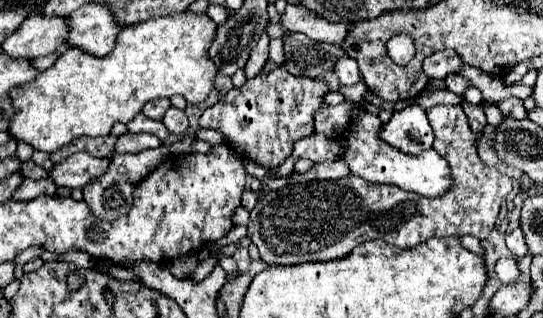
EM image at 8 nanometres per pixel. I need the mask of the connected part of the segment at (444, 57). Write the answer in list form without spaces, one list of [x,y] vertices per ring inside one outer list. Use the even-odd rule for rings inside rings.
[[[442,50],[436,52],[436,56],[428,56],[422,64],[424,74],[428,78],[444,78],[446,74],[454,74],[458,72],[458,68],[462,66],[462,60],[456,56],[456,52],[452,50]]]

